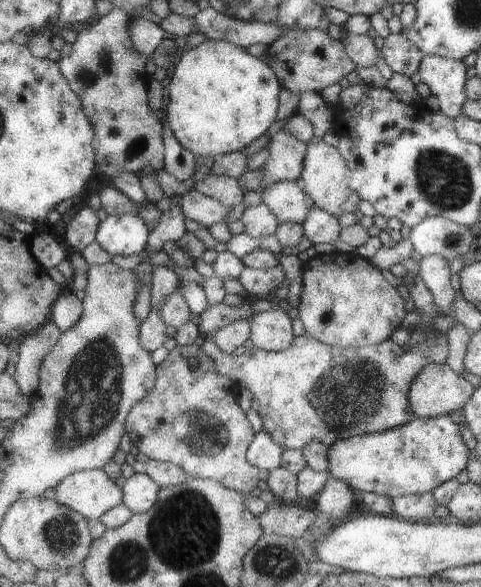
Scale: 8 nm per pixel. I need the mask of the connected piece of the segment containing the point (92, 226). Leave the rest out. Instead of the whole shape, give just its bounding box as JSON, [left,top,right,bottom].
[65,206,100,252]

